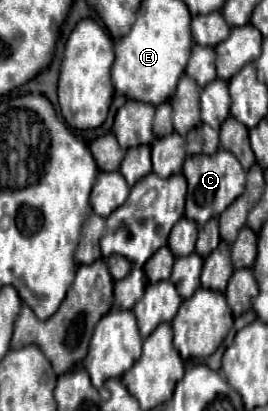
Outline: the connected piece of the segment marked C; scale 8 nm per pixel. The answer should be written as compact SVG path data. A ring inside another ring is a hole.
M219 149L215 155L199 153L199 155L187 157L185 165L183 165L183 175L185 175L187 183L189 183L185 217L193 219L199 225L203 225L211 218L219 217L237 199L237 195L243 193L247 173L243 171L237 157L233 157L231 153Z

